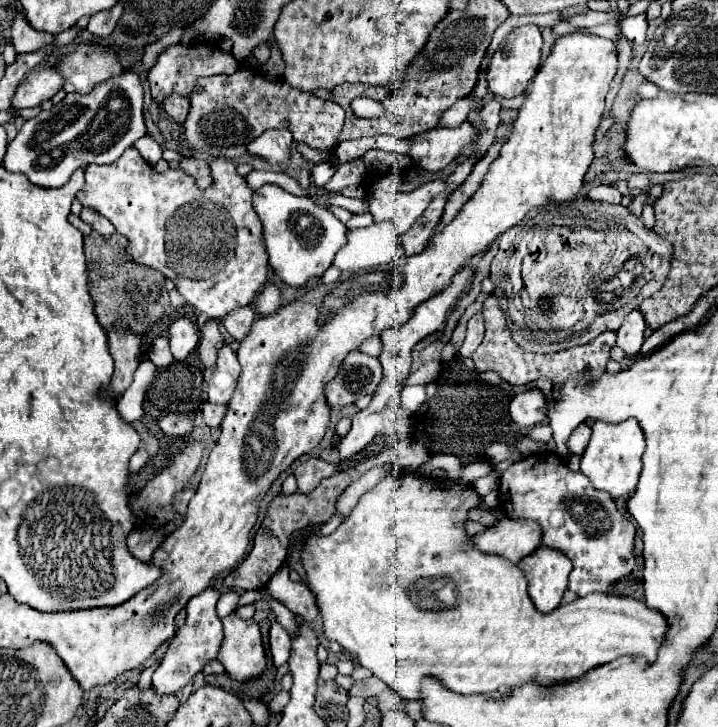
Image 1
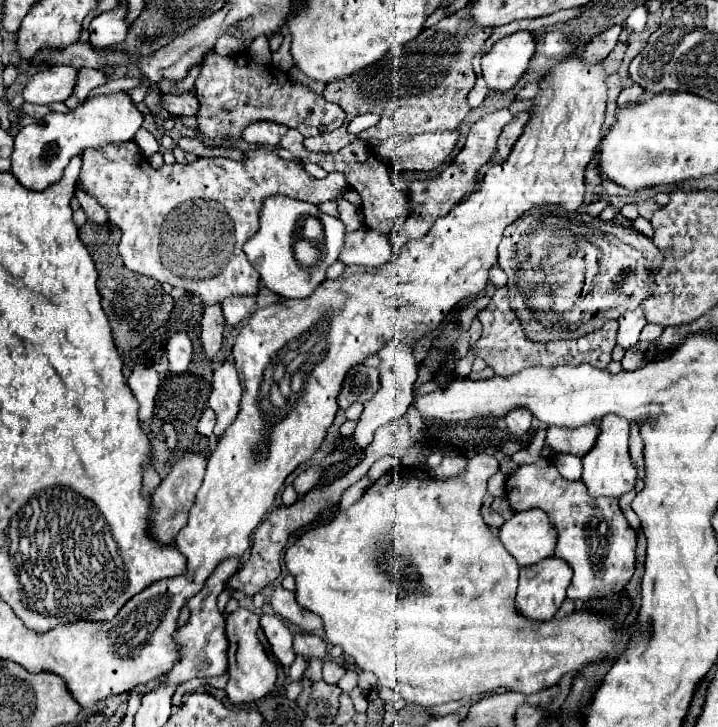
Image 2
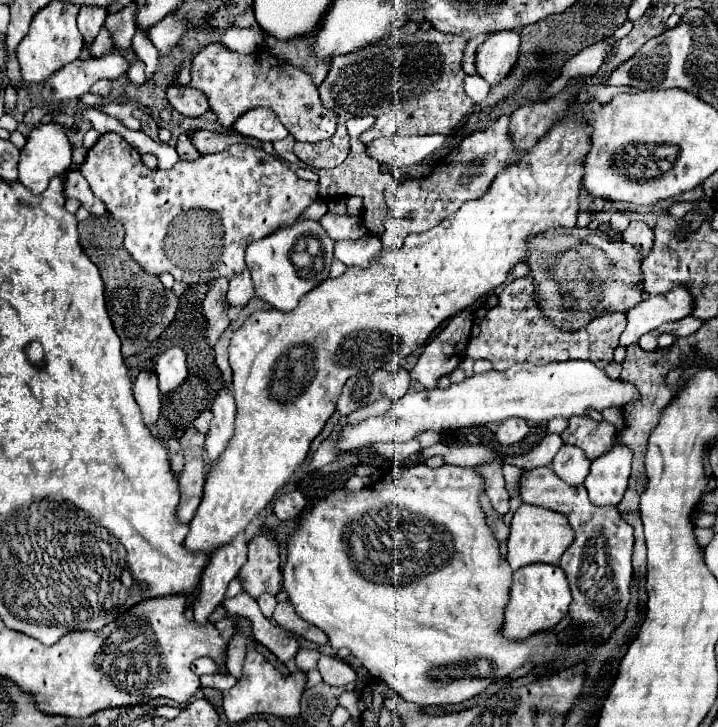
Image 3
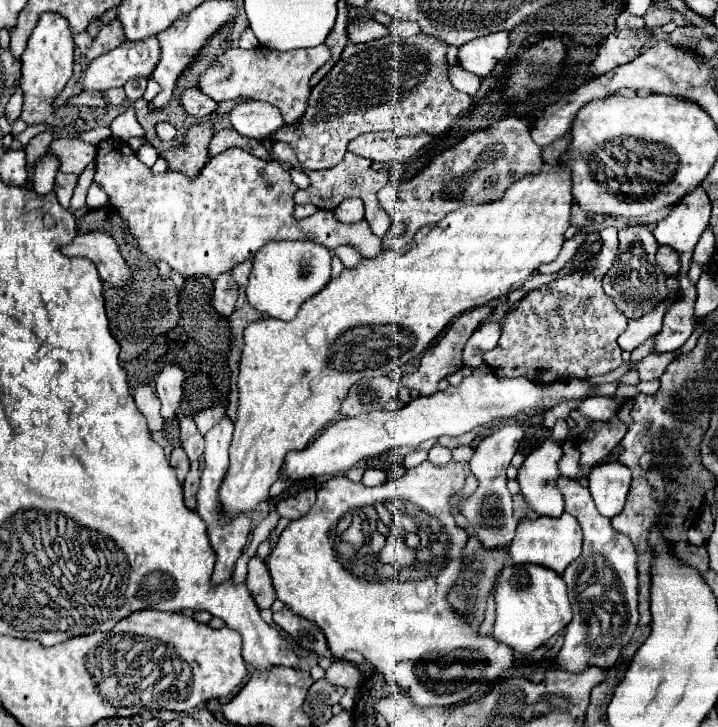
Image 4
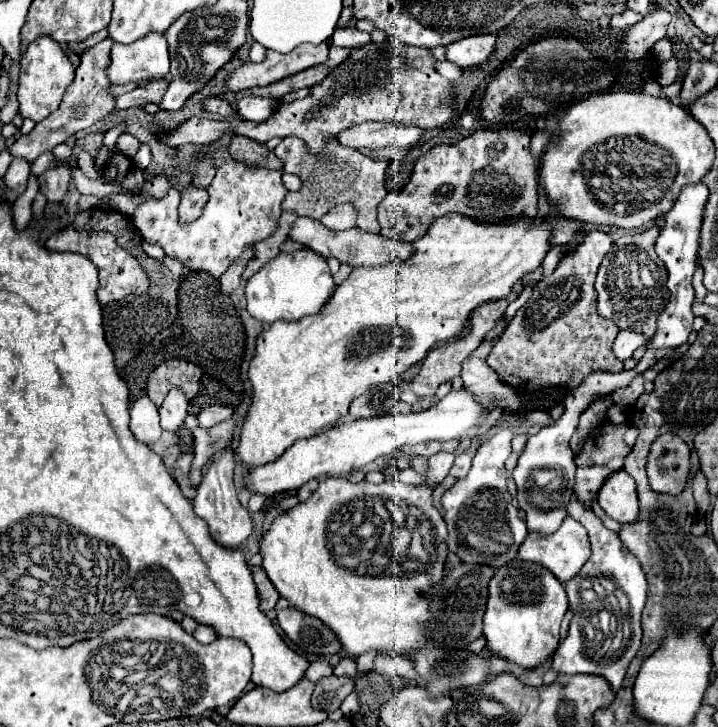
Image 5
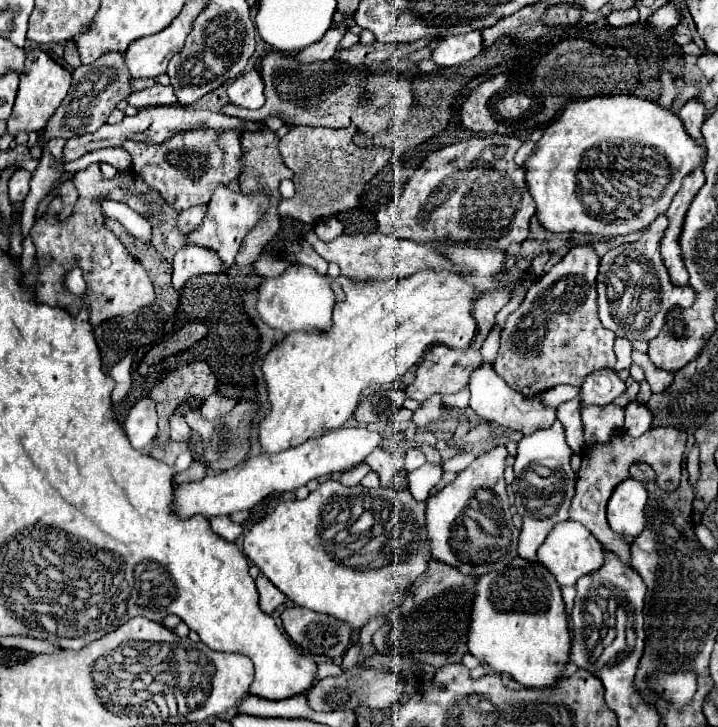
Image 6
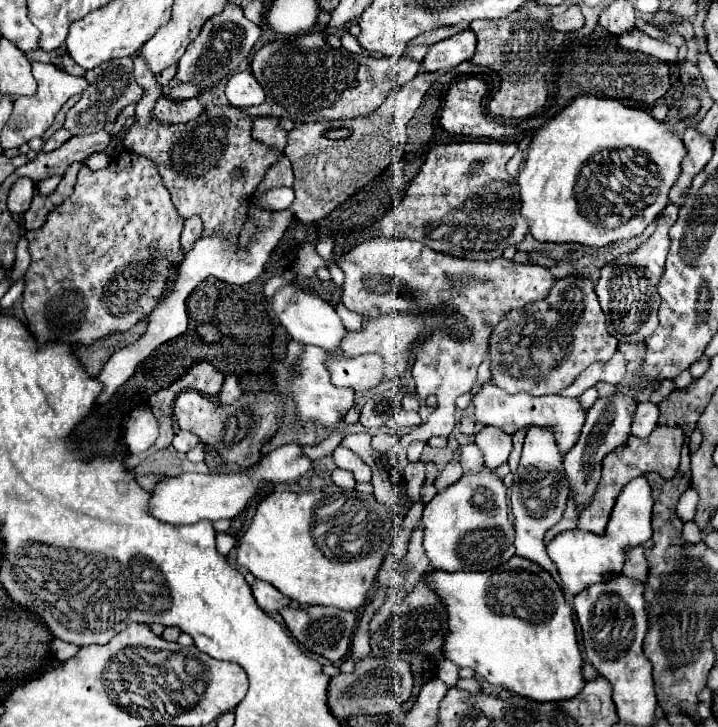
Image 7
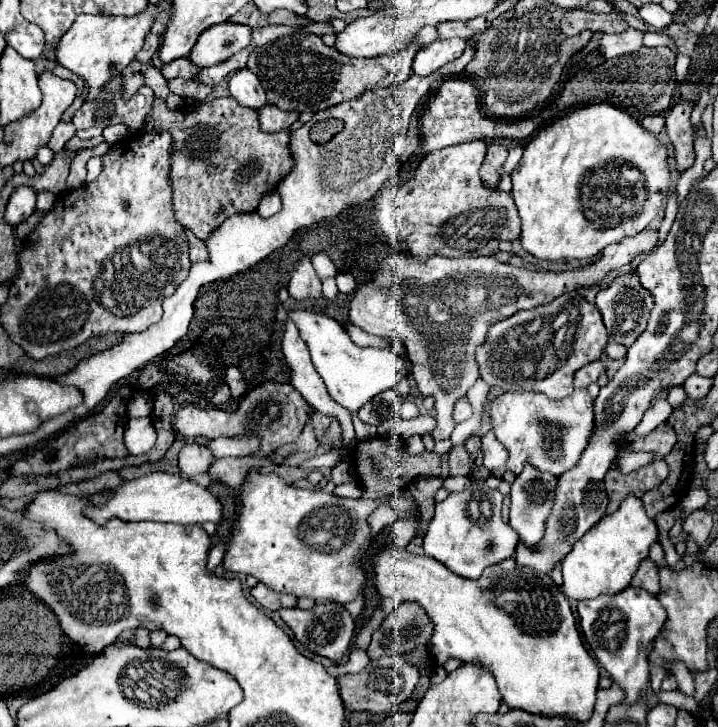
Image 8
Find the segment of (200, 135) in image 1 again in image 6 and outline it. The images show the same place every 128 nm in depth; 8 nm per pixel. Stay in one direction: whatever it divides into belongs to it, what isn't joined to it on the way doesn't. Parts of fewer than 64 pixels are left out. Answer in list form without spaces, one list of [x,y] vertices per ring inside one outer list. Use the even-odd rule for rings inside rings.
[[[330,28],[316,44],[310,44],[308,48],[304,48],[298,54],[298,62],[316,62],[316,60],[330,60],[336,50],[338,50],[338,42],[342,40],[342,36],[346,34],[344,28]]]

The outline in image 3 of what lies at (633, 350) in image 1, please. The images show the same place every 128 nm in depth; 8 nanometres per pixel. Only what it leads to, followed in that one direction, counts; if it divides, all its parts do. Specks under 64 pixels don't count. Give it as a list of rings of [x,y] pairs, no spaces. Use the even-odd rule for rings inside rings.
[[[680,284],[672,292],[664,296],[648,296],[636,308],[628,310],[628,326],[620,336],[620,346],[632,346],[646,332],[658,328],[664,322],[682,320],[692,314],[692,296],[688,296],[688,288]]]

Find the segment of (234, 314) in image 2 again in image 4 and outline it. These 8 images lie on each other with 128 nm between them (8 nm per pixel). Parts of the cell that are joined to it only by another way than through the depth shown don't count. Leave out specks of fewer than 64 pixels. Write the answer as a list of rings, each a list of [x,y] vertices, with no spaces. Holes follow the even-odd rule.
[[[248,258],[246,262],[238,264],[238,266],[232,270],[232,276],[234,276],[234,280],[238,282],[240,288],[244,288],[244,286],[248,284],[248,276],[250,276],[250,270],[252,270],[252,260],[254,260],[254,258]]]

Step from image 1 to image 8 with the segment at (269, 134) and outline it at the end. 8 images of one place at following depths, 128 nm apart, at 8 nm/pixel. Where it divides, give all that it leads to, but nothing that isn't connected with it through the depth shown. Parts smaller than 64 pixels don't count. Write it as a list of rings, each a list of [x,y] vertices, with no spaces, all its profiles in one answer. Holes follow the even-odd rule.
[[[248,68],[238,70],[230,78],[230,94],[238,100],[238,104],[254,110],[260,110],[266,104],[266,94],[260,86],[260,80]]]

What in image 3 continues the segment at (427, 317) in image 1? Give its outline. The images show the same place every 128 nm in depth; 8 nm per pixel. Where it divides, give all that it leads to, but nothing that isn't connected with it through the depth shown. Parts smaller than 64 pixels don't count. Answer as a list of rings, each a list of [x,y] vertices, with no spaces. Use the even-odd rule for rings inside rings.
[[[398,370],[392,374],[392,378],[388,380],[388,384],[384,384],[384,396],[390,398],[392,402],[400,400],[410,388],[410,376],[406,370]]]

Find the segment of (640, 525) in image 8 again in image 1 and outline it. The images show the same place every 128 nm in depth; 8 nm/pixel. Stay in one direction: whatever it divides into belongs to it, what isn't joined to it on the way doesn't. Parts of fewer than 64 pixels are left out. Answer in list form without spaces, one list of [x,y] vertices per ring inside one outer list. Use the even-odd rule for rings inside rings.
[[[634,418],[620,424],[594,422],[590,444],[582,454],[580,472],[592,482],[596,490],[604,490],[614,500],[618,500],[634,492],[642,470],[642,454],[644,454],[644,432]],[[502,518],[486,532],[472,536],[476,548],[488,554],[500,554],[512,562],[520,562],[542,546],[542,528],[536,520]]]

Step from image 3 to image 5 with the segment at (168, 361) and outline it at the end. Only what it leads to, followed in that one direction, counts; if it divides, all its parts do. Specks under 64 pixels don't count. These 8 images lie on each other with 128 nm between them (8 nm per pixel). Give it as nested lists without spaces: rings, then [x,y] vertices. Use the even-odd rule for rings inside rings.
[[[170,388],[164,404],[160,406],[160,422],[162,422],[162,430],[166,432],[178,432],[178,428],[184,424],[186,418],[186,408],[188,408],[188,400],[186,396],[178,390],[178,388]]]

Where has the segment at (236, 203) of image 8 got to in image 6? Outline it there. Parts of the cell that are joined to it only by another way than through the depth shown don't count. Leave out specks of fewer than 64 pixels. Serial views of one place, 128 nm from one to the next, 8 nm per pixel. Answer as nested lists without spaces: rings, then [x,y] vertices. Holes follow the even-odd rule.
[[[210,128],[178,132],[172,140],[164,144],[144,144],[144,142],[124,142],[124,150],[132,156],[132,168],[146,184],[160,192],[162,200],[176,212],[188,210],[198,204],[208,204],[214,190],[224,184],[230,186],[238,182],[242,172],[242,146],[240,130],[214,132]]]

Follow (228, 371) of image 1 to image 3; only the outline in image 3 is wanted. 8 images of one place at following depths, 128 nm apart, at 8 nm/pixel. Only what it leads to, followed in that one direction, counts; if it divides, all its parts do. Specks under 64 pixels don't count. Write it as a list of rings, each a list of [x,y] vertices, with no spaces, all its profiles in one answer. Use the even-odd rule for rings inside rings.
[[[228,390],[218,392],[212,412],[214,412],[214,420],[206,434],[206,452],[210,458],[210,468],[218,462],[220,454],[234,436],[234,414],[236,414],[234,396]]]

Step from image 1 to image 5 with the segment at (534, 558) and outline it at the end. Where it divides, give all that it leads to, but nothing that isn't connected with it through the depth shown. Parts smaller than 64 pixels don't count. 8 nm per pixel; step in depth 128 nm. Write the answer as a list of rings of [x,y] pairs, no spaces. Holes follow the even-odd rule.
[[[520,558],[494,570],[488,584],[488,602],[484,612],[482,634],[490,654],[502,656],[526,670],[542,666],[558,648],[560,622],[568,610],[564,586],[548,568]]]

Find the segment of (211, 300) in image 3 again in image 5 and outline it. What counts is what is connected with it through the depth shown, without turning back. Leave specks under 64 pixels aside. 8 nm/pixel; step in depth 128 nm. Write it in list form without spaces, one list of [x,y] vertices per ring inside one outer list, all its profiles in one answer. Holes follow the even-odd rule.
[[[246,248],[244,254],[240,258],[236,258],[232,262],[232,266],[220,276],[220,290],[222,290],[222,294],[230,294],[240,284],[240,276],[242,276],[250,256],[252,256],[252,248]]]

